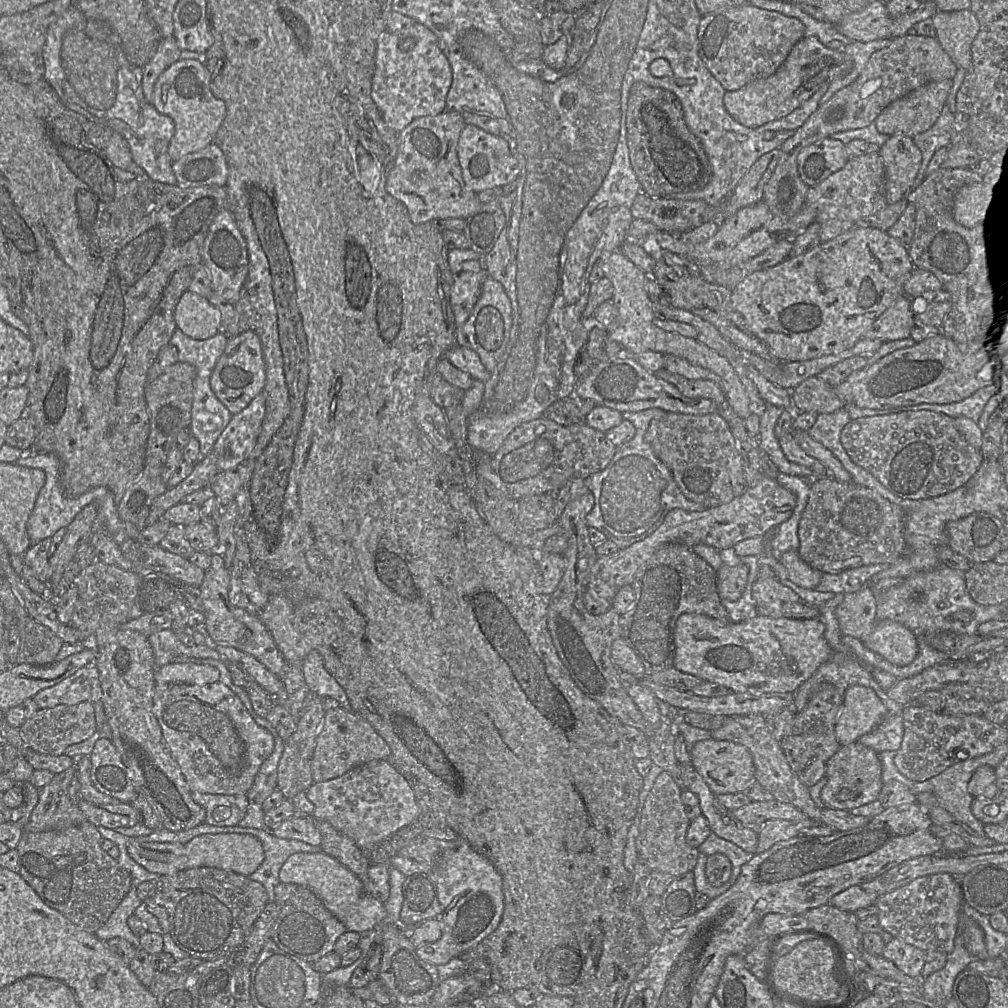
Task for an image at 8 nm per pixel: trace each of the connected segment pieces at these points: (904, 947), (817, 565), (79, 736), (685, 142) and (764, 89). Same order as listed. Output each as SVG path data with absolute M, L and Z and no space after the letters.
M893 938L885 944L882 956L902 971L904 974L921 978L925 963L925 952L899 938Z
M833 477L808 480L810 493L798 526L799 555L811 568L826 574L840 574L862 566L892 564L907 553L904 540L905 512L875 490L853 482L844 483Z
M82 702L39 709L20 730L29 744L29 750L53 756L62 755L69 746L89 739L98 731L94 704Z
M635 82L629 93L627 142L632 168L642 192L653 198L703 189L710 181L712 168L701 141L689 130L679 98L669 90Z
M816 36L803 37L774 74L752 81L738 90L726 91L724 106L736 121L749 128L757 128L790 114L819 88L848 75L853 66L850 56L825 47Z

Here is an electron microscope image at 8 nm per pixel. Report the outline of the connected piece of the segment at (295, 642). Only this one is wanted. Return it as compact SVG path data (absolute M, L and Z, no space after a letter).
M282 595L269 597L268 604L260 613L260 620L270 631L285 661L303 661L313 649L293 624L294 607Z

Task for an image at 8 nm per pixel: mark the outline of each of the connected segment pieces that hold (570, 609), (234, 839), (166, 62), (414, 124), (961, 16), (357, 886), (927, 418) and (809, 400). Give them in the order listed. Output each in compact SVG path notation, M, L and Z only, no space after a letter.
M588 492L568 503L558 519L568 538L568 546L562 554L564 574L556 590L547 598L547 625L557 654L567 668L577 687L589 698L599 703L609 715L624 726L645 731L645 721L631 697L619 681L619 670L611 658L612 643L621 637L620 615L610 608L600 615L590 614L584 605L589 574L598 555L588 535L586 516L594 506L594 495Z
M204 834L186 843L130 841L127 851L136 863L160 876L174 875L179 871L200 867L217 868L250 876L264 860L262 843L250 834Z
M174 36L162 38L155 55L143 66L142 90L147 102L153 104L155 83L160 74L180 59L181 49Z
M444 111L436 116L417 118L399 132L398 153L387 178L386 190L406 207L414 224L424 224L446 218L467 219L483 205L478 198L478 193L465 185L458 160L458 142L466 125L459 112Z
M970 10L937 12L932 18L936 39L957 68L969 71L972 66L971 47L980 25Z
M323 851L292 854L281 867L279 879L282 883L298 884L312 890L349 931L362 933L379 928L387 917L384 903L366 891L361 880L351 870Z
M928 410L899 411L849 421L840 440L851 460L871 473L888 491L902 500L924 500L944 495L964 485L983 461L979 449L971 446L955 426L955 419Z
M816 376L807 378L791 390L791 399L794 412L832 413L845 404L832 386Z

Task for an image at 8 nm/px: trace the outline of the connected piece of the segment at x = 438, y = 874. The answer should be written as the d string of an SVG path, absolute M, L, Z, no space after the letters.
M459 839L456 848L442 852L430 872L426 873L432 875L437 885L438 900L442 906L442 914L439 917L442 936L436 942L422 944L416 948L416 953L422 960L438 966L476 947L498 927L504 910L502 876L487 858L475 852L463 839Z

